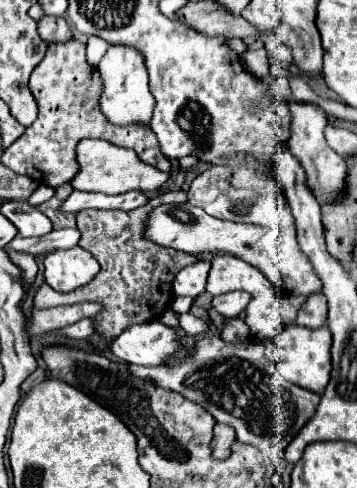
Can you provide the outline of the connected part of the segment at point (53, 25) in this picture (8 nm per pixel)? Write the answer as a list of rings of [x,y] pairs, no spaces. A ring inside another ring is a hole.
[[[43,16],[39,20],[39,28],[37,32],[41,34],[43,40],[47,42],[67,42],[73,38],[65,18],[53,18],[53,16]]]

